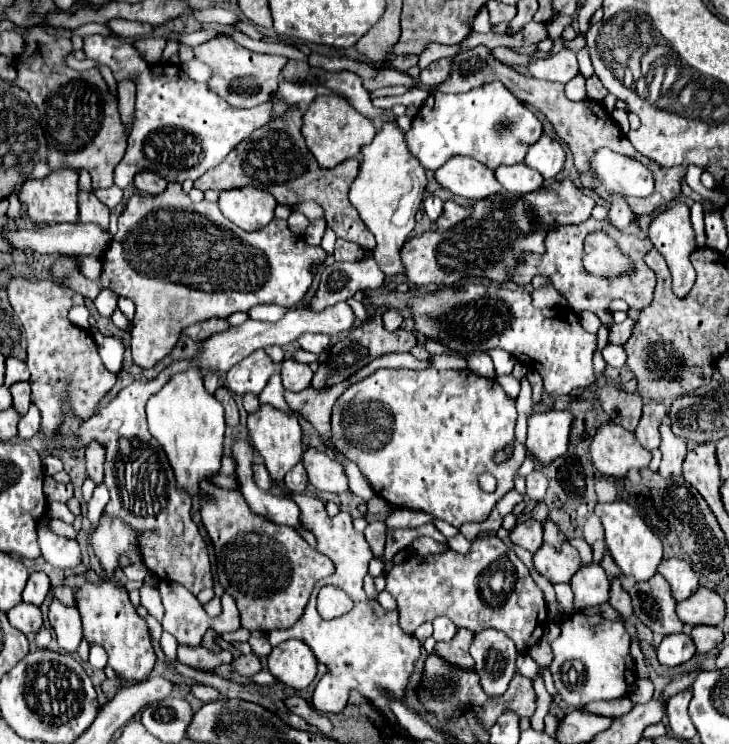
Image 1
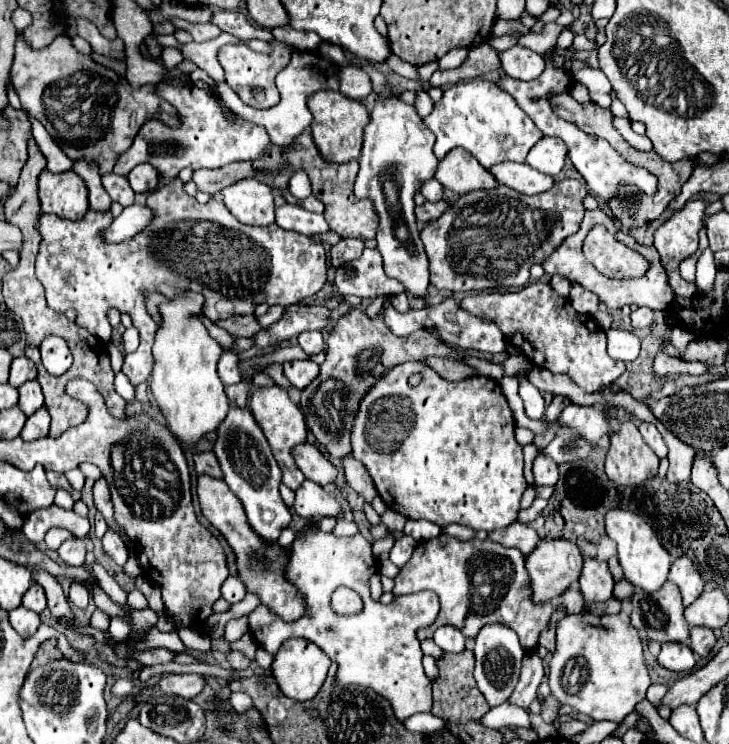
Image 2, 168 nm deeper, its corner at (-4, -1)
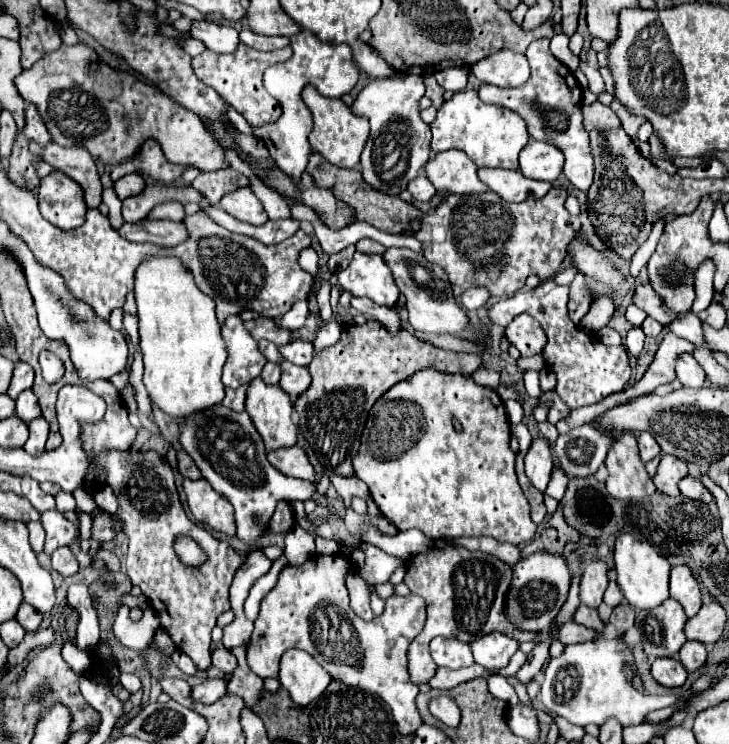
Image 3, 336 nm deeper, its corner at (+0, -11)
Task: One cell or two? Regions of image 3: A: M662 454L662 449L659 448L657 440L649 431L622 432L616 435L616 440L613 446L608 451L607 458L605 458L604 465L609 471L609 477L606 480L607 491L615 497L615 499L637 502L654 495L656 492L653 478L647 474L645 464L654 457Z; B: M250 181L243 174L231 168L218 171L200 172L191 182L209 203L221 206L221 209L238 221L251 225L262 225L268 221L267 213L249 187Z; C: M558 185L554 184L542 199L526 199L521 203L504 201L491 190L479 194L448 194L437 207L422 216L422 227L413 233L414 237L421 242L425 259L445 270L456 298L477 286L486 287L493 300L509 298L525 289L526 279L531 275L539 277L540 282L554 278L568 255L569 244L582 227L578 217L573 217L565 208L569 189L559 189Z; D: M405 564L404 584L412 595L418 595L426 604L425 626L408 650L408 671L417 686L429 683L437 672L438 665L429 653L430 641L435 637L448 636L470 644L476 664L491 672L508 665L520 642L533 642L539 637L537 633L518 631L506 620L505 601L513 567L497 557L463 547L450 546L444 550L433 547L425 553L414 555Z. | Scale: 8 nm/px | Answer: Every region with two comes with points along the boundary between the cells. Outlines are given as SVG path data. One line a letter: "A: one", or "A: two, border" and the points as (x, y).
A: two, border (637, 433), (638, 454), (643, 463)
B: two, border (248, 186), (241, 186), (227, 192), (218, 201), (218, 204)
C: one
D: two, border (520, 641), (511, 635), (493, 630), (477, 637), (470, 644)

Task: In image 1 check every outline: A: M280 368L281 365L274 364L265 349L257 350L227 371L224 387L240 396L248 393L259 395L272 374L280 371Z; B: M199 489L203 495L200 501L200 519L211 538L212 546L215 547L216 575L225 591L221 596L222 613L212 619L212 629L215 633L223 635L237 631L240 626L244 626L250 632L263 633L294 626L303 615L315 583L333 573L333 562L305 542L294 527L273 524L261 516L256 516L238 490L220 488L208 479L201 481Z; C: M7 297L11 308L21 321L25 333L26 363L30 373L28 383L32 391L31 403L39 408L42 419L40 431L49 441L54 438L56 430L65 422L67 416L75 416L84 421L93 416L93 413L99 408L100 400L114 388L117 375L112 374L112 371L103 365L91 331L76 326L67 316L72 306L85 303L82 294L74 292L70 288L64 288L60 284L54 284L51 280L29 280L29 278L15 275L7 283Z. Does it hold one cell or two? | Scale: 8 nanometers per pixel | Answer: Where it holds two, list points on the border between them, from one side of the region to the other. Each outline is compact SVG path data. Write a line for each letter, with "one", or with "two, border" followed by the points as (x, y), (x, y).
A: one
B: two, border (225, 592), (235, 602), (241, 625)
C: one

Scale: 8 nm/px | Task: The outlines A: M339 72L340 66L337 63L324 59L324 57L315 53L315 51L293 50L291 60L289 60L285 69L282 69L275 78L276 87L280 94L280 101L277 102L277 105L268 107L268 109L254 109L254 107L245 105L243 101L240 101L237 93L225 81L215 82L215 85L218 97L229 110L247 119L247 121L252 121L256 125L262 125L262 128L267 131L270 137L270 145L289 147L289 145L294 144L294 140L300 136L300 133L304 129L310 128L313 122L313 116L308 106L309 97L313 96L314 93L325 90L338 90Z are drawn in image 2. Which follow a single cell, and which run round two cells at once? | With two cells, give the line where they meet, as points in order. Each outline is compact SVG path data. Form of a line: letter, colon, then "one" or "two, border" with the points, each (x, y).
A: one

